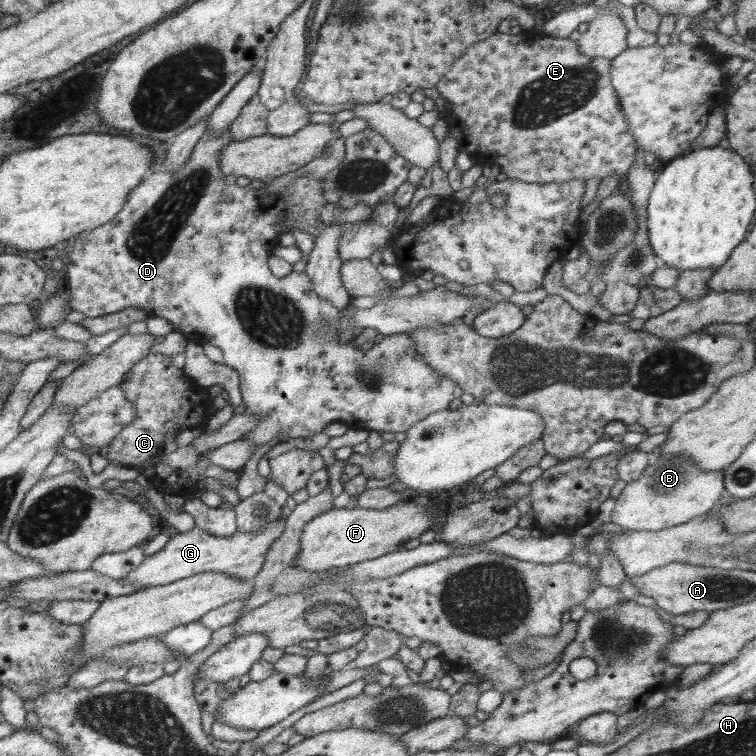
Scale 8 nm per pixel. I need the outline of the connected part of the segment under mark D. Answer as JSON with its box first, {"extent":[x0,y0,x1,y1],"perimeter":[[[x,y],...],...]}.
{"extent":[62,132,463,448],"perimeter":[[[228,132],[220,136],[202,136],[200,142],[194,147],[190,160],[176,172],[157,172],[151,173],[142,180],[132,194],[128,196],[128,202],[124,208],[110,222],[104,222],[104,225],[96,227],[94,230],[86,231],[74,238],[74,248],[68,256],[68,270],[62,275],[65,278],[65,286],[69,289],[71,295],[71,310],[76,310],[88,318],[96,318],[105,314],[112,314],[128,307],[141,308],[149,317],[159,316],[166,318],[172,324],[175,330],[180,332],[188,341],[197,341],[200,344],[208,343],[218,346],[222,350],[223,363],[231,368],[240,376],[240,390],[243,396],[243,404],[246,406],[247,415],[256,415],[261,421],[257,422],[249,432],[240,439],[248,439],[255,444],[255,448],[270,442],[281,434],[278,443],[286,438],[309,437],[322,432],[331,422],[341,421],[349,428],[356,430],[377,430],[379,432],[406,432],[409,426],[424,420],[429,414],[440,410],[448,409],[450,402],[454,398],[462,396],[463,389],[459,384],[453,382],[450,378],[428,368],[422,355],[418,352],[415,342],[410,338],[408,333],[384,335],[380,343],[375,343],[370,350],[363,352],[353,341],[348,344],[340,344],[339,337],[333,335],[331,330],[337,328],[339,323],[339,311],[330,301],[321,299],[314,292],[311,280],[307,277],[305,271],[292,271],[284,278],[273,278],[270,275],[268,257],[271,251],[278,246],[279,237],[283,233],[290,233],[292,229],[300,229],[303,233],[319,236],[316,230],[316,223],[319,222],[318,214],[326,206],[326,202],[321,190],[321,182],[316,178],[294,178],[294,181],[284,187],[281,191],[273,193],[267,192],[266,189],[256,189],[251,185],[225,185],[225,176],[220,172],[220,153],[222,149],[230,143],[232,138]]]}

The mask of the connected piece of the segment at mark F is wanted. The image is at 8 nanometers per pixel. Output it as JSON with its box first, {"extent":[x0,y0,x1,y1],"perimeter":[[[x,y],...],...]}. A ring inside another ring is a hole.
{"extent":[292,501,438,572],"perimeter":[[[414,501],[398,502],[382,510],[358,506],[332,508],[303,526],[297,564],[292,568],[312,572],[329,571],[375,559],[397,551],[412,538],[428,532],[435,522],[438,522],[438,516],[431,511],[430,504],[424,507]]]}

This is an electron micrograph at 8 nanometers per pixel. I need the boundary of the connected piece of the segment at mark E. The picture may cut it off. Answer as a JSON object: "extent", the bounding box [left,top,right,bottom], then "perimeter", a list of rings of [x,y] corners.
{"extent":[436,28,636,183],"perimeter":[[[534,28],[523,30],[517,35],[496,31],[492,36],[475,42],[458,60],[453,62],[451,69],[440,79],[436,90],[440,96],[450,104],[452,109],[447,110],[448,138],[456,140],[462,152],[466,152],[473,162],[480,162],[483,166],[498,165],[502,173],[508,178],[529,183],[563,183],[574,179],[586,181],[592,177],[601,178],[614,175],[626,175],[636,160],[636,142],[628,130],[628,122],[622,114],[616,90],[611,83],[611,60],[602,57],[590,58],[584,56],[578,48],[577,42],[569,38],[554,38]]]}

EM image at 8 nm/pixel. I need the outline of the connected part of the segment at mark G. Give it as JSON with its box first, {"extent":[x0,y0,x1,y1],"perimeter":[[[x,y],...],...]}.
{"extent":[122,513,286,588],"perimeter":[[[286,513],[282,518],[265,524],[261,529],[249,533],[237,530],[229,537],[214,536],[196,526],[184,533],[171,531],[168,544],[160,552],[156,552],[152,556],[145,556],[140,566],[130,571],[122,579],[122,582],[126,582],[128,586],[134,586],[134,588],[148,588],[171,584],[201,573],[228,574],[236,580],[250,582],[264,567],[271,544],[276,542],[284,532],[285,519]]]}

